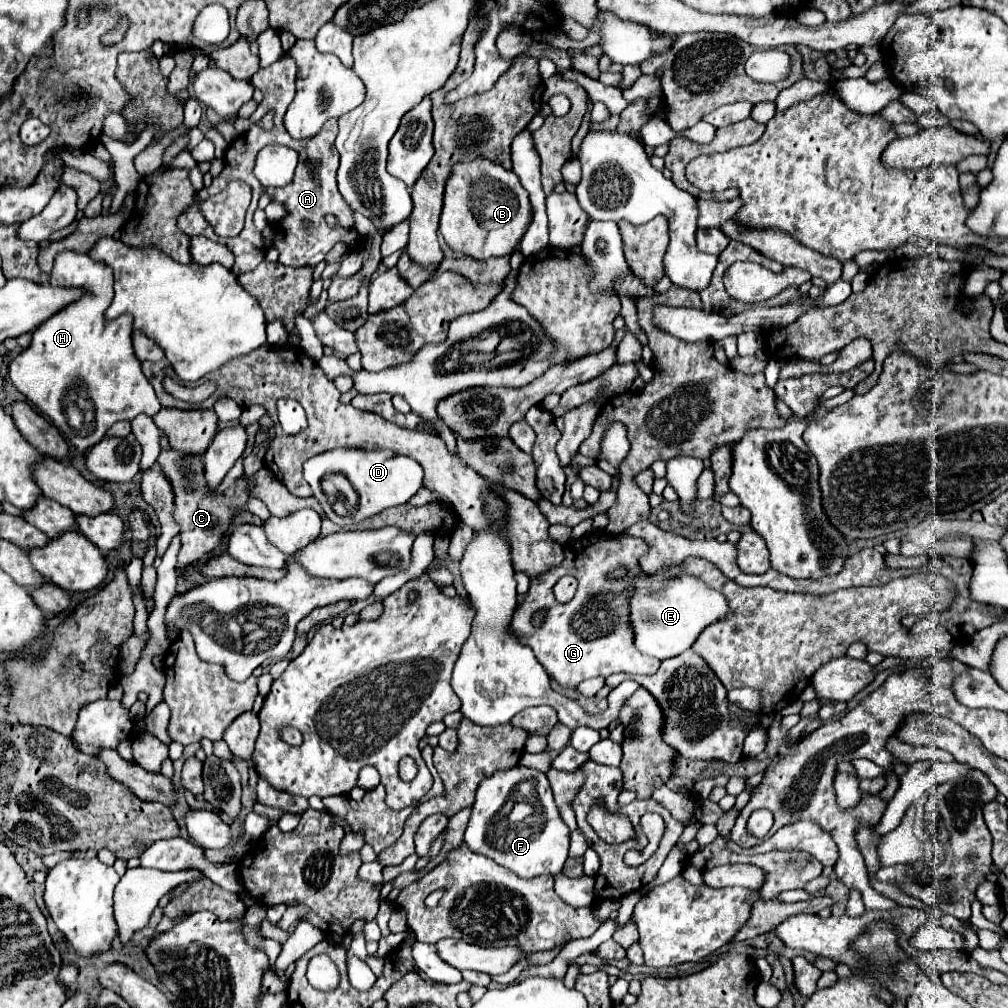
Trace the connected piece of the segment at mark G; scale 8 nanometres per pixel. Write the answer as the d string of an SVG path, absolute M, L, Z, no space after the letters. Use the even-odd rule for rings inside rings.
M605 533L585 535L583 539L573 539L565 545L567 561L555 571L547 571L539 583L531 583L525 601L517 607L511 627L521 639L529 645L545 667L545 671L561 687L577 687L581 681L613 673L655 673L659 669L659 659L639 655L633 645L631 627L627 623L627 591L633 575L641 573L639 557L647 551L647 545L641 539L619 539ZM617 567L627 567L631 575L627 579L607 579ZM563 575L573 575L577 579L577 593L569 603L559 603L553 595L553 585ZM545 609L545 621L535 627L531 623L537 611Z

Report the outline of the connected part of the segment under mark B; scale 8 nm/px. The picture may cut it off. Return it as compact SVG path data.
M477 157L471 163L457 163L453 167L445 183L441 213L441 235L453 251L475 259L509 255L515 251L515 245L525 235L529 223L529 193L513 171L507 171L499 163L483 157Z

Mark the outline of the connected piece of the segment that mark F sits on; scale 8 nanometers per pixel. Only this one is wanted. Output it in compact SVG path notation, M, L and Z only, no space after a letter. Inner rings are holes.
M517 765L507 771L495 771L491 777L481 781L465 831L465 843L475 853L491 857L523 879L531 879L537 875L557 875L569 855L569 841L569 827L559 815L559 809L553 801L551 785L543 773ZM519 793L523 795L523 803L529 805L529 813L527 809L525 813L517 813L519 803L515 803L513 797Z

